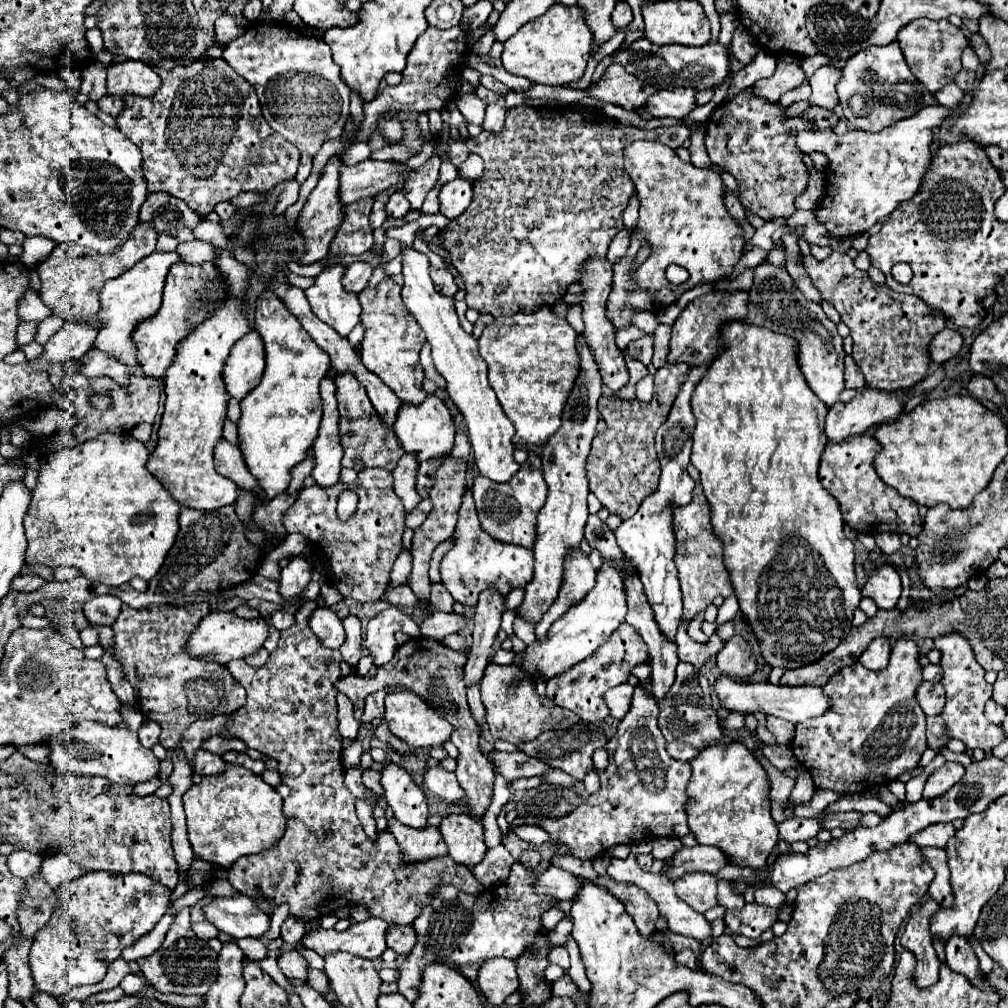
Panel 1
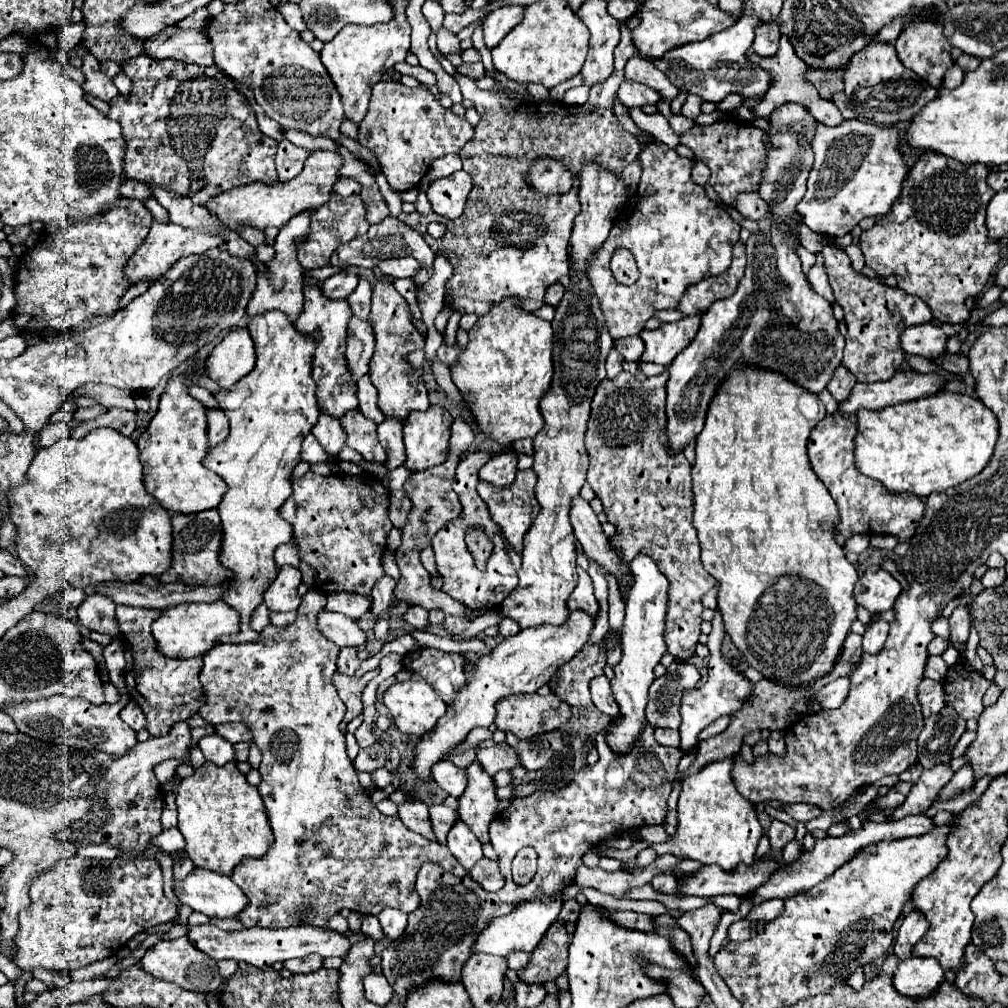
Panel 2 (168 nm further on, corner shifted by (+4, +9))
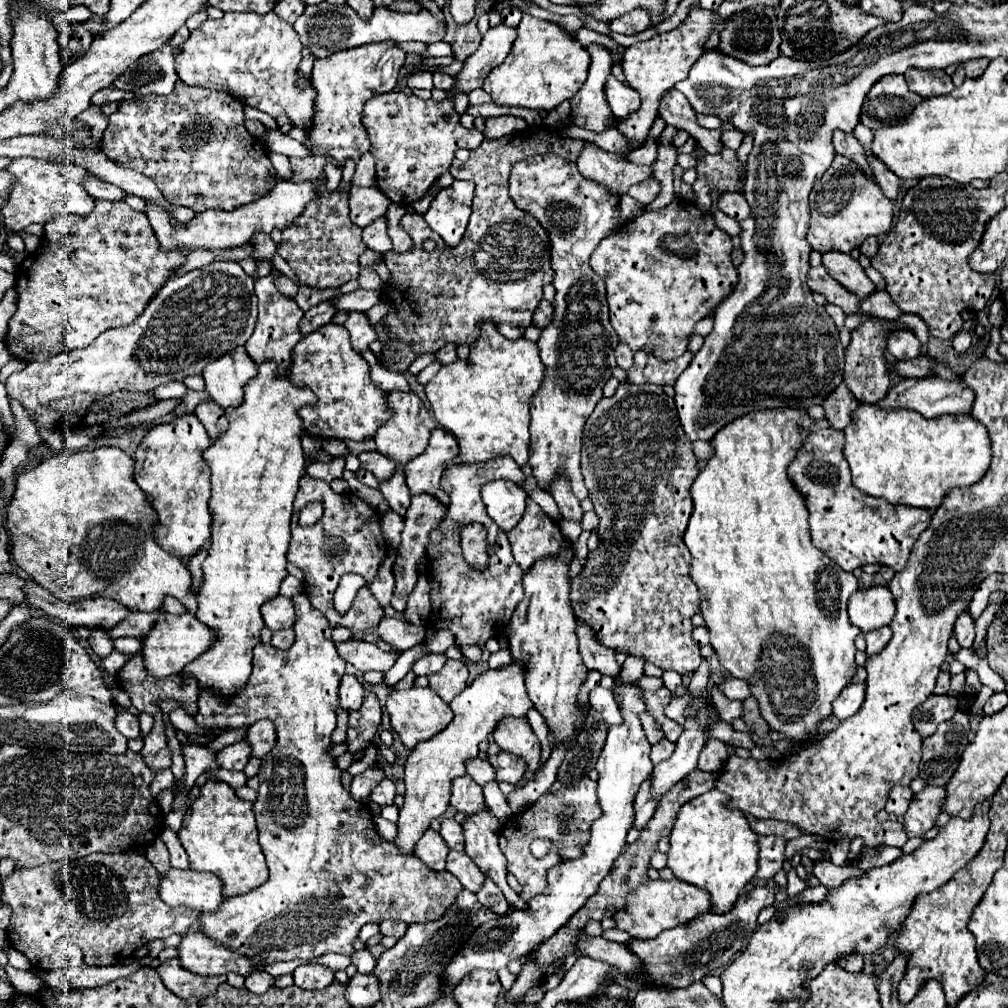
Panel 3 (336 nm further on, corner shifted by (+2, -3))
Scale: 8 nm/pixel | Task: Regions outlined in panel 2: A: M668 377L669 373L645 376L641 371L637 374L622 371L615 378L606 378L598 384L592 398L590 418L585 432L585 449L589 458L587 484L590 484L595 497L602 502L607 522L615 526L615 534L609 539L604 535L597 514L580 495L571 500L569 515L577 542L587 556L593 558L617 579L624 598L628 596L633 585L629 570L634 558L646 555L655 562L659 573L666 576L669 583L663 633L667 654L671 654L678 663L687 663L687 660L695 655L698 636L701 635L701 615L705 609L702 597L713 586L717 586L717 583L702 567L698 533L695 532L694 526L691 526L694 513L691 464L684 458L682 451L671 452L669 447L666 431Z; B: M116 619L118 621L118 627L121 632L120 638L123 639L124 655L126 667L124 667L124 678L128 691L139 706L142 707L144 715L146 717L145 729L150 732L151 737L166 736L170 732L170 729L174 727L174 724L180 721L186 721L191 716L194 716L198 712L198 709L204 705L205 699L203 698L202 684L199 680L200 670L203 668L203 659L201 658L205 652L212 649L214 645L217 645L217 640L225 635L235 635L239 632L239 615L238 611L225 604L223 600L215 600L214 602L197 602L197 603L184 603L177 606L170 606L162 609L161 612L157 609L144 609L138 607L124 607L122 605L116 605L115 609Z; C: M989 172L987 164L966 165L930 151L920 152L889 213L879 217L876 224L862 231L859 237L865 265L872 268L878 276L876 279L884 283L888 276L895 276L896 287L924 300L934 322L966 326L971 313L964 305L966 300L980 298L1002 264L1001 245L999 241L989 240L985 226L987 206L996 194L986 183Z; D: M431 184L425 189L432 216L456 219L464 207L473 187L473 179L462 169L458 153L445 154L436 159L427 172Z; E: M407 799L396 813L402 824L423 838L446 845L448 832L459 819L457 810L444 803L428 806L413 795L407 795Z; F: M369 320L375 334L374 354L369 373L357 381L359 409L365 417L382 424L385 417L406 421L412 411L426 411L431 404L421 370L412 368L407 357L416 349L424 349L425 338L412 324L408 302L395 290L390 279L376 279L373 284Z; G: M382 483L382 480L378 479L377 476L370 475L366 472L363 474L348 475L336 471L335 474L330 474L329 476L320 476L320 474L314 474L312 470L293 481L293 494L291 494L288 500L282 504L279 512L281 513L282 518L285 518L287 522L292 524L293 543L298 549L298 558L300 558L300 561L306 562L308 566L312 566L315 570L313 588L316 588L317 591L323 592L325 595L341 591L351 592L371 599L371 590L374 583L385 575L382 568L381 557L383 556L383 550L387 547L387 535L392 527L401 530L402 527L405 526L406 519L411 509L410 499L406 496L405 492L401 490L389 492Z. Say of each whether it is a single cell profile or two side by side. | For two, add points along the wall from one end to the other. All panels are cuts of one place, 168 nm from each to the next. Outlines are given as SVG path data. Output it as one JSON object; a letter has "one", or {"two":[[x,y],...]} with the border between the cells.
{"A":{"two":[[609,539],[609,545],[618,554],[621,563],[628,571]]},"B":{"two":[[160,612],[150,623],[155,647],[168,657],[200,657]]},"C":"one","D":{"two":[[461,169],[446,176],[431,181]]},"E":{"two":[[429,806],[429,819],[437,840]]},"F":{"two":[[369,373],[371,383],[376,388],[376,405],[385,416]]},"G":{"two":[[389,492],[389,503],[386,512],[392,526]]}}

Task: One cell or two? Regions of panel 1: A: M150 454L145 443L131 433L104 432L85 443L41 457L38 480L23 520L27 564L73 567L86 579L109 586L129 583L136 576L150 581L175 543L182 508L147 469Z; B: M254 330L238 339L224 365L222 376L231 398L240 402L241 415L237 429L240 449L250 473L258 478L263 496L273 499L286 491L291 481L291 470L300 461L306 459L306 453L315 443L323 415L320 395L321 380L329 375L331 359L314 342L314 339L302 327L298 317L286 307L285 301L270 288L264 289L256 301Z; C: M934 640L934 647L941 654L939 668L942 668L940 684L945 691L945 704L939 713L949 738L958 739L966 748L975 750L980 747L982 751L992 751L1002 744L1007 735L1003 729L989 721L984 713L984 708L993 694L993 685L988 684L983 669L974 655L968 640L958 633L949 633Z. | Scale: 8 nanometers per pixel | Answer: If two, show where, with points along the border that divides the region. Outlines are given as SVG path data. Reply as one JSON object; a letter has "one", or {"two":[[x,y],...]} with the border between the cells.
{"A":"one","B":{"two":[[254,329],[261,337],[263,344],[264,368],[258,383],[240,402]]},"C":"one"}

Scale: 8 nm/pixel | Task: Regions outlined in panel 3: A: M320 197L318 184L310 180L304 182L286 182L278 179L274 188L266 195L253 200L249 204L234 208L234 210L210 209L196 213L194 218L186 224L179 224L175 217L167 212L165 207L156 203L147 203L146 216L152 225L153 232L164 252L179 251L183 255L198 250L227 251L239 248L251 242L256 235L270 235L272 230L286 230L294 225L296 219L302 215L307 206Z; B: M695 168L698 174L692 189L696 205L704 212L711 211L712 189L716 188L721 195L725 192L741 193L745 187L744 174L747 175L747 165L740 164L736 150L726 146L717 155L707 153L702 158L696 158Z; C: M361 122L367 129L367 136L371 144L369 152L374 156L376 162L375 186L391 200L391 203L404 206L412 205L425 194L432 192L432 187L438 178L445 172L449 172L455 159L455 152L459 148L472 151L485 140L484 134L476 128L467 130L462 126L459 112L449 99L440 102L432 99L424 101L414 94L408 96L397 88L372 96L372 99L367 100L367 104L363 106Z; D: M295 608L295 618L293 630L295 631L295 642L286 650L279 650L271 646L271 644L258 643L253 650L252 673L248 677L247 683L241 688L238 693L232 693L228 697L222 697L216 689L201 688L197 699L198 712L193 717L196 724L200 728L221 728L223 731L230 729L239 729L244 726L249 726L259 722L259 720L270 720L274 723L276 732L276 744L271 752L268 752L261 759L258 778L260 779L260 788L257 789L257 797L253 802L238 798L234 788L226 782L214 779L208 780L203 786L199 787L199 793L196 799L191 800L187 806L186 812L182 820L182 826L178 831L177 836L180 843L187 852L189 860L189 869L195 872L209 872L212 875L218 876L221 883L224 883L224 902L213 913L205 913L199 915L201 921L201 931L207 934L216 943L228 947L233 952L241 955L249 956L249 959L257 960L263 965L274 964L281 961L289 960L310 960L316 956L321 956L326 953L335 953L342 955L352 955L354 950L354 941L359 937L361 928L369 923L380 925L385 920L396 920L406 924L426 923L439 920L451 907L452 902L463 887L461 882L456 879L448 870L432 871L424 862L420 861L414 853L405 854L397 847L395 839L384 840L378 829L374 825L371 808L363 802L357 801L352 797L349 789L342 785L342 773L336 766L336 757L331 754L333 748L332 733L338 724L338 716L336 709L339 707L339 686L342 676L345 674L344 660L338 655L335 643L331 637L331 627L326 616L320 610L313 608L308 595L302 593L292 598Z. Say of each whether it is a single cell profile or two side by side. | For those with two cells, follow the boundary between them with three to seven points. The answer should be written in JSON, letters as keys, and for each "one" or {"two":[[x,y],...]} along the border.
{"A":"one","B":"one","C":"one","D":{"two":[[253,803],[259,845],[268,868],[268,876],[258,887],[225,898]]}}

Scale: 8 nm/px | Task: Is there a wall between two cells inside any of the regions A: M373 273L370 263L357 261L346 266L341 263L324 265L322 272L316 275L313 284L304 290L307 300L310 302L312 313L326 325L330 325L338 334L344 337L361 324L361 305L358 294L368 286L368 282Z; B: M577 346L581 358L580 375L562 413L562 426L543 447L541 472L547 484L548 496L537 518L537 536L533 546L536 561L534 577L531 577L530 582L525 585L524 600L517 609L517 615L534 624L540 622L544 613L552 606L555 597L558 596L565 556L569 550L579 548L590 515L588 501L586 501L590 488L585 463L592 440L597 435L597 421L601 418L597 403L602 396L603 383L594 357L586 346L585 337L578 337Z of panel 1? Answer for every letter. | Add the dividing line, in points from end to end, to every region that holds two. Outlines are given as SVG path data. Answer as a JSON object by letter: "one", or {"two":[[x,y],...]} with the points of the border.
{"A":{"two":[[347,266],[341,278],[341,283],[348,290],[357,294]]},"B":"one"}

